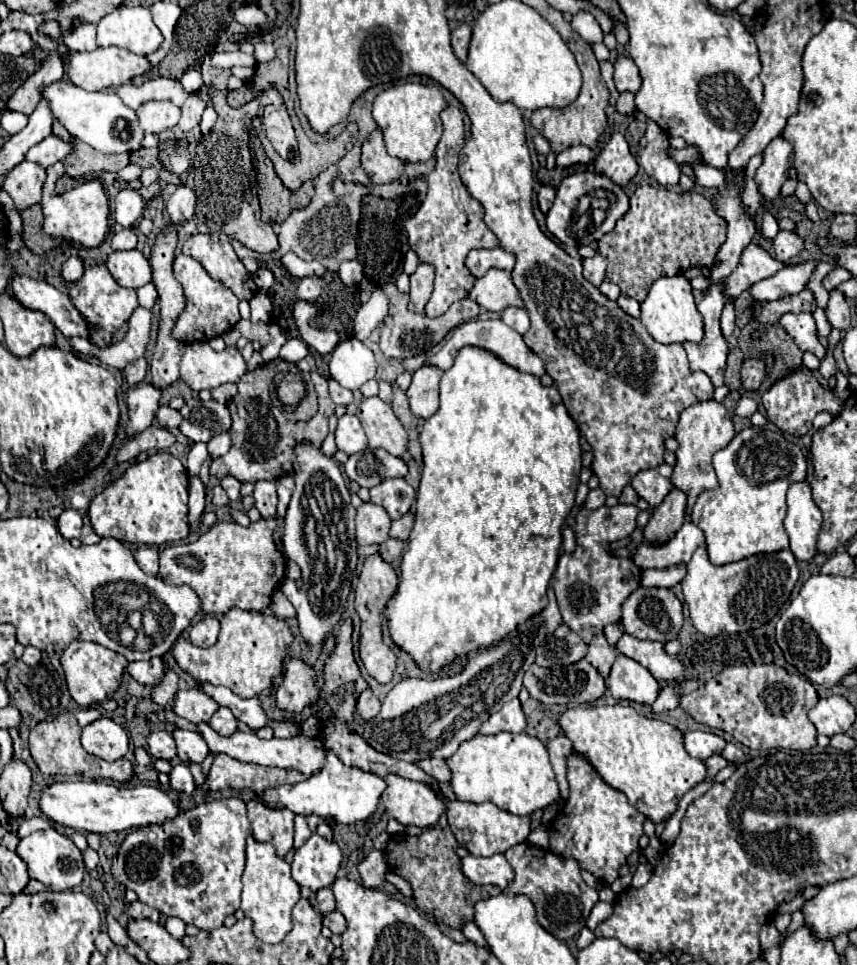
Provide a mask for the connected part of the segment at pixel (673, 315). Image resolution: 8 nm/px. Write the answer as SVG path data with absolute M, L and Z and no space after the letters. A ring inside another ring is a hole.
M684 275L660 277L652 283L646 299L642 301L640 321L644 323L646 331L658 343L676 343L676 341L678 343L684 343L684 341L698 343L704 337L704 323L702 323L702 317L696 309L690 281Z

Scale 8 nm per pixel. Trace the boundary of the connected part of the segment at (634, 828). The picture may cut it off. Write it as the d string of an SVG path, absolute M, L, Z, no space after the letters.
M576 753L568 757L568 783L570 797L550 825L550 851L576 859L582 869L590 871L604 885L610 885L616 881L618 869L628 861L628 855L638 849L646 817L628 803L624 793L606 785L592 765Z

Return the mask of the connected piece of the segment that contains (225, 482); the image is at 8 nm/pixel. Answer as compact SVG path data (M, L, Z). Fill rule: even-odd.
M224 477L222 481L220 481L220 485L222 485L222 489L226 491L226 495L228 495L228 499L234 503L234 501L238 501L240 499L240 487L242 487L242 483L240 481L236 481L234 477Z

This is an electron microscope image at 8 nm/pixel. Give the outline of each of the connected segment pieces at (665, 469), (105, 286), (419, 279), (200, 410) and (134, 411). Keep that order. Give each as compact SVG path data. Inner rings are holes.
M658 465L656 469L644 469L632 479L634 491L648 501L650 507L658 507L662 499L672 489L672 467L670 465Z
M94 265L90 267L82 279L78 283L70 283L70 297L74 301L74 305L80 309L80 313L86 317L86 321L90 325L96 325L98 331L92 335L92 343L98 347L108 347L112 343L112 333L130 319L132 311L138 307L138 299L136 299L136 291L134 289L122 289L112 275L108 273L106 265Z
M420 263L416 273L410 277L410 303L408 309L412 309L414 313L422 313L424 305L428 303L428 297L432 293L432 283L434 283L434 267Z
M190 397L186 399L186 405L180 409L180 413L184 415L180 431L194 443L208 443L212 437L228 433L232 427L228 407L218 401L208 401L206 407L198 397Z
M142 383L128 393L128 399L126 399L126 403L128 403L128 425L124 429L126 439L134 439L146 427L152 425L154 413L158 409L160 395L162 395L162 389L154 387L152 383Z

